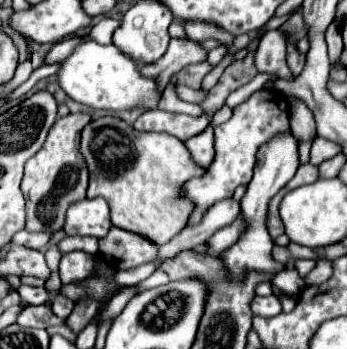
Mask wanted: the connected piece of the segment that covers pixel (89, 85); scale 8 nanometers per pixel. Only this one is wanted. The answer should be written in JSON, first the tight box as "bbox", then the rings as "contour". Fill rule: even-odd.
{"bbox":[59,41,161,111],"contour":[[[95,41],[81,43],[71,57],[67,57],[59,71],[59,83],[63,91],[73,99],[93,109],[109,111],[151,111],[159,105],[161,91],[153,77],[145,77],[131,57],[121,55],[115,45],[99,45]]]}

